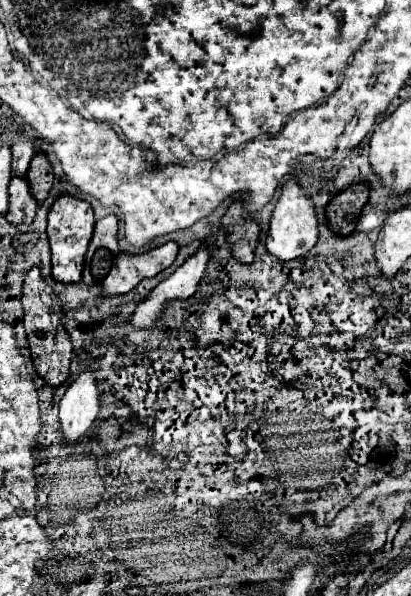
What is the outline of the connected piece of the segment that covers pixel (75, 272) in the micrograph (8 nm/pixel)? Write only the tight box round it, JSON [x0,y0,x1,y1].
[48,193,94,283]

